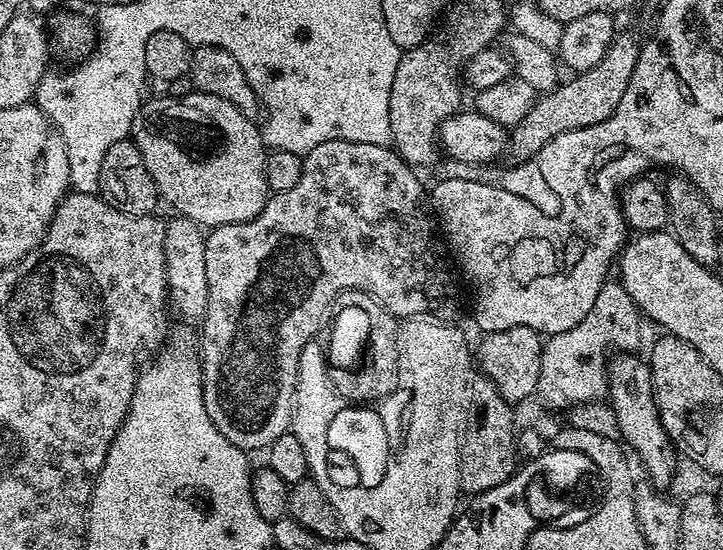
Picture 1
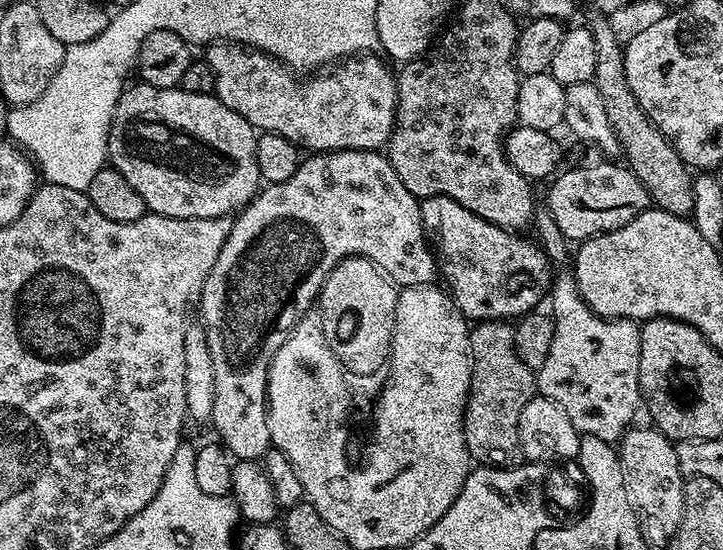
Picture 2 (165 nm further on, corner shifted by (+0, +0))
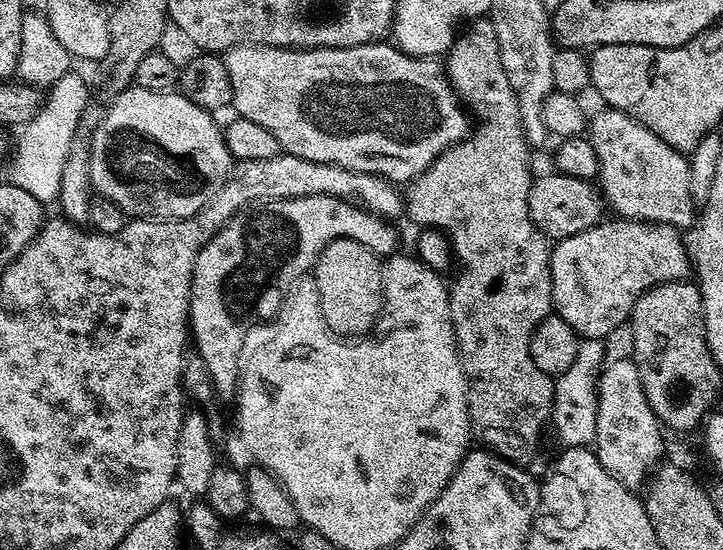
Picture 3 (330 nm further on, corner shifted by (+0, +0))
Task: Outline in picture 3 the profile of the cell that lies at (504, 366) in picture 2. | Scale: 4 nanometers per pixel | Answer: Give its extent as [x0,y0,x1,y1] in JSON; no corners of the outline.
[406,17,554,466]

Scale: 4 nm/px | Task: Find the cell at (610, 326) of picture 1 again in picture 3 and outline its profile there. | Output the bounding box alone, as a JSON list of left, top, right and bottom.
[551,339,605,448]

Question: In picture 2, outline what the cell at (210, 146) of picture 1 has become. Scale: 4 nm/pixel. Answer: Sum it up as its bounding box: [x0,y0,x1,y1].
[107,82,262,220]

